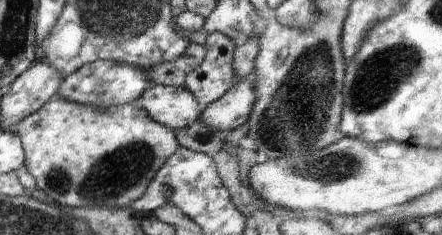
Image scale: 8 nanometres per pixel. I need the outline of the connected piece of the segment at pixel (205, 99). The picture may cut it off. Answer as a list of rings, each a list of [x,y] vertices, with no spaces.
[[[214,32],[207,34],[204,46],[206,55],[203,63],[186,76],[184,85],[201,110],[220,99],[239,80],[233,68],[237,45],[232,39],[223,33]]]

